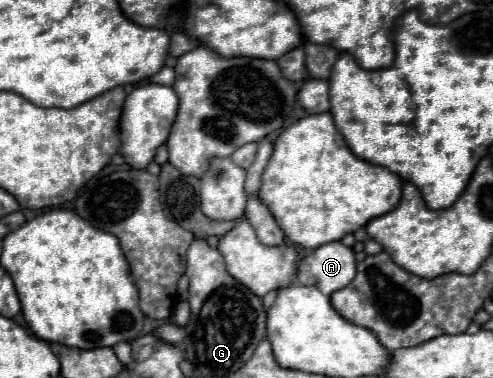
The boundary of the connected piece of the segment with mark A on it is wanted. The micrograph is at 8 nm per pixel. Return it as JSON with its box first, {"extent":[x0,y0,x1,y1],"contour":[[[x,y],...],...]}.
{"extent":[296,242,356,296],"contour":[[[330,242],[330,244],[316,248],[312,254],[308,254],[306,258],[300,260],[296,282],[304,284],[304,286],[316,286],[322,294],[330,296],[332,292],[348,286],[352,282],[354,274],[356,274],[356,258],[354,258],[352,248],[346,248],[342,242]]]}

